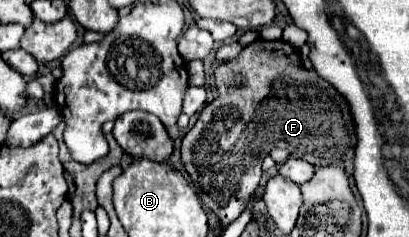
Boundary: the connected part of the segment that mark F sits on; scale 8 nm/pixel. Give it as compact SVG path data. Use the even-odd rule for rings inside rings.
M255 40L241 50L241 54L233 60L223 62L213 70L217 98L209 102L201 112L197 122L183 138L183 166L189 178L195 184L195 190L203 204L207 204L219 218L221 216L239 216L245 208L245 202L255 194L255 188L261 180L261 164L263 158L273 148L285 148L291 156L303 158L311 162L315 168L323 168L329 164L347 166L347 172L353 172L353 154L357 148L357 132L355 122L349 110L349 102L339 94L329 82L321 80L317 72L309 72L299 58L297 48L291 48L283 42L283 48L275 42ZM243 72L245 82L243 88L229 88L231 74Z

